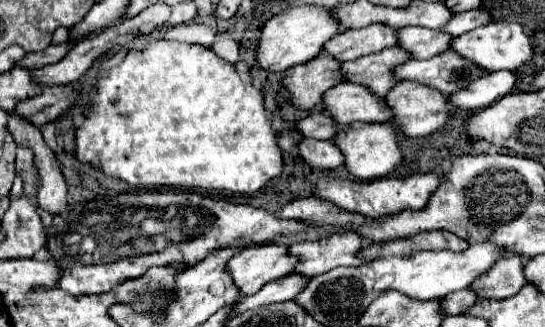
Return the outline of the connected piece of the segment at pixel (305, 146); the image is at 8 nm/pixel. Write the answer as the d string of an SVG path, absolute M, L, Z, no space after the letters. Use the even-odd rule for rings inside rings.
M303 138L297 144L297 154L303 158L305 164L311 168L321 168L321 170L335 170L337 166L343 164L343 154L341 150L331 142L331 140L313 140L313 138Z

